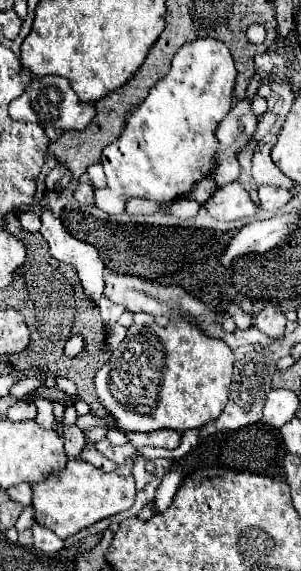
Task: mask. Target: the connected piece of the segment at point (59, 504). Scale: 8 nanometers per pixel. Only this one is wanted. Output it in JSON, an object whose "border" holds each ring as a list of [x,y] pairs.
{"border":[[[68,460],[66,468],[54,472],[40,484],[32,484],[32,506],[36,510],[36,522],[52,530],[60,538],[68,538],[82,528],[92,526],[108,516],[130,510],[134,506],[136,490],[132,478],[132,460],[114,472],[104,472],[82,460]]]}

